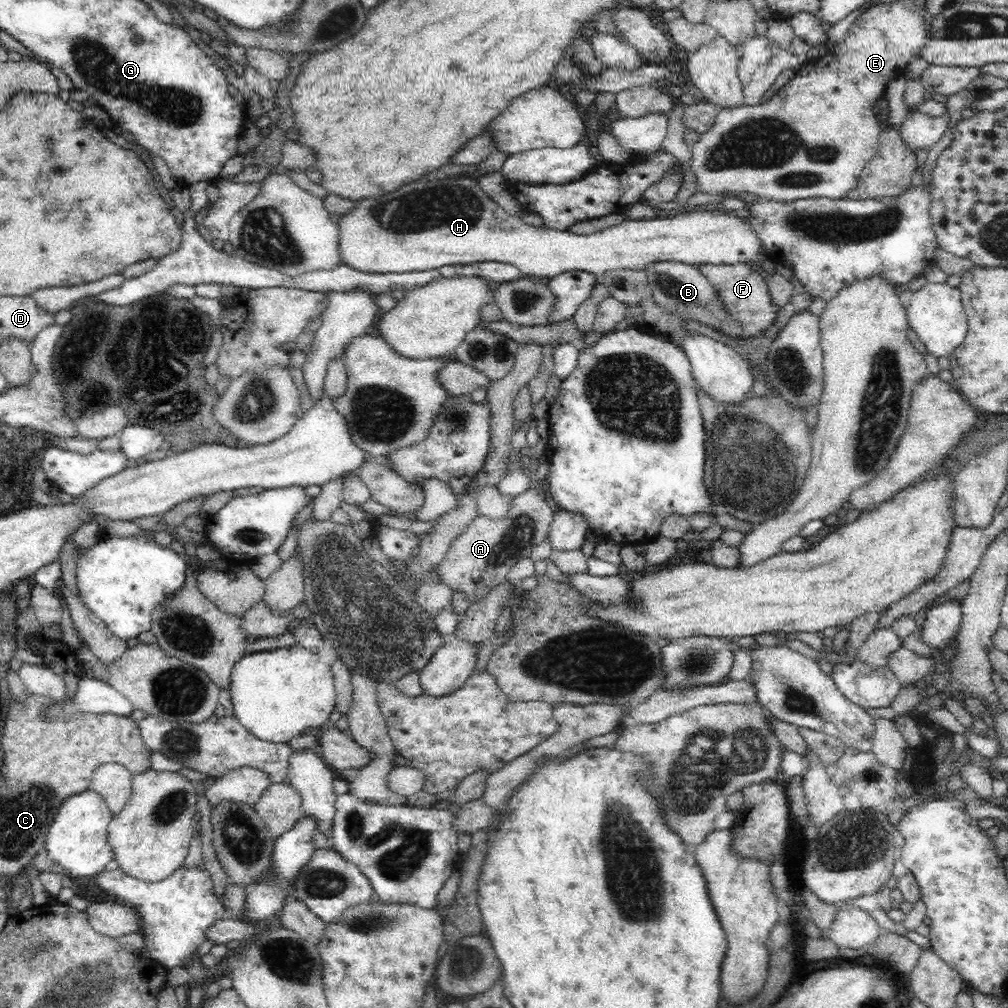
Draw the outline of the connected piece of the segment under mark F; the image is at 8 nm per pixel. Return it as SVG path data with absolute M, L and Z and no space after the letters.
M710 263L700 264L698 267L710 281L711 286L717 290L717 296L721 300L721 304L725 306L726 313L729 313L729 316L741 326L744 338L756 336L776 318L779 308L770 299L766 280L762 278L762 274L756 268L750 268L748 264L714 266Z

